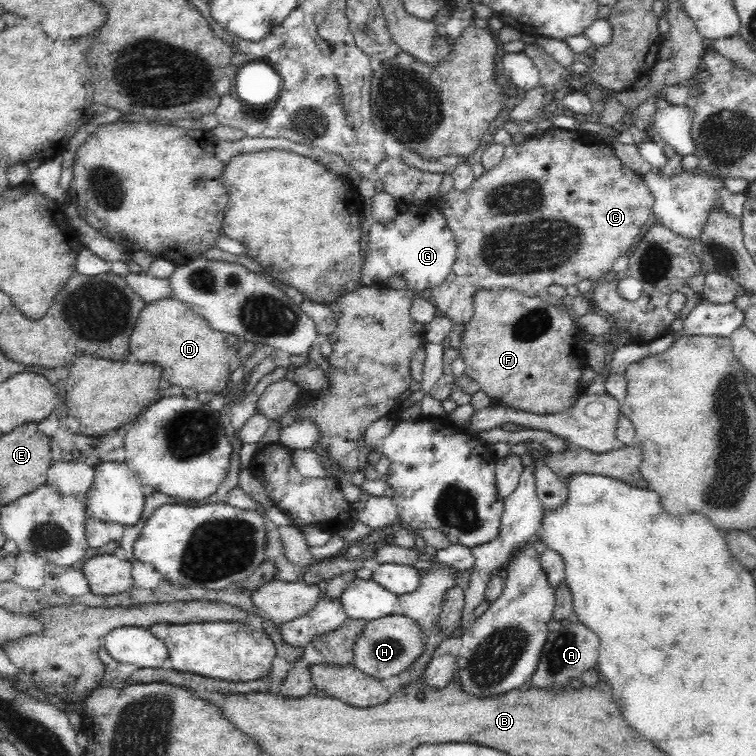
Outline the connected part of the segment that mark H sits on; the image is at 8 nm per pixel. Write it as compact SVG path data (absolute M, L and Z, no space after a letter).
M394 612L379 619L372 619L356 639L353 653L353 665L362 672L381 681L390 676L399 675L408 670L419 658L422 658L425 640L431 635L412 618Z

